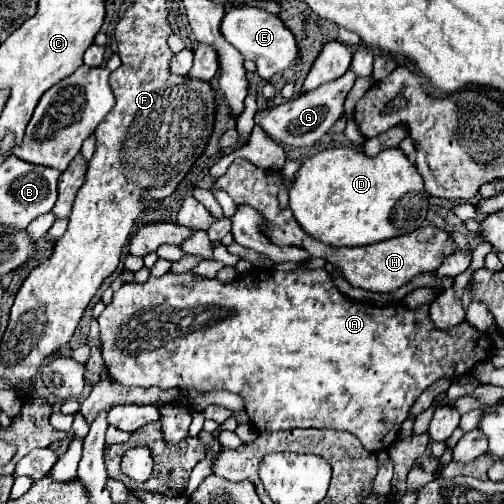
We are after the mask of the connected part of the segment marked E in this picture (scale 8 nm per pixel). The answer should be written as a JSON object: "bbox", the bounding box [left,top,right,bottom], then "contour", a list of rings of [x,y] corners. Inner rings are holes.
{"bbox":[220,5,298,81],"contour":[[[238,5],[226,11],[222,23],[220,23],[220,33],[224,39],[236,47],[244,59],[252,59],[256,63],[258,75],[268,81],[274,73],[284,71],[298,55],[296,49],[296,39],[294,35],[286,29],[286,25],[280,21],[280,17],[270,15],[268,11],[248,7],[248,5]]]}

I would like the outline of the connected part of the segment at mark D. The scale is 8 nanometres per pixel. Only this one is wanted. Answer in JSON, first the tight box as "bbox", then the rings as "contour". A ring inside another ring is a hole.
{"bbox":[290,147,428,247],"contour":[[[328,147],[302,163],[290,189],[290,209],[308,235],[332,247],[356,247],[372,245],[402,233],[406,235],[422,227],[428,213],[428,195],[424,193],[422,175],[398,147],[384,149],[374,157],[364,155],[358,147]]]}

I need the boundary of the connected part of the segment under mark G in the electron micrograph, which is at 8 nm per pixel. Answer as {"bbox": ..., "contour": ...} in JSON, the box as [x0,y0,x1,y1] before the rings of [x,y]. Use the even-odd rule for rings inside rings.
{"bbox":[256,69,356,147],"contour":[[[348,69],[340,79],[332,81],[332,83],[326,83],[308,93],[302,93],[300,97],[286,101],[274,109],[258,111],[256,125],[260,125],[280,145],[292,145],[292,147],[314,145],[344,113],[344,99],[348,95],[348,91],[352,89],[354,81],[356,81],[356,75],[352,73],[352,69]]]}

